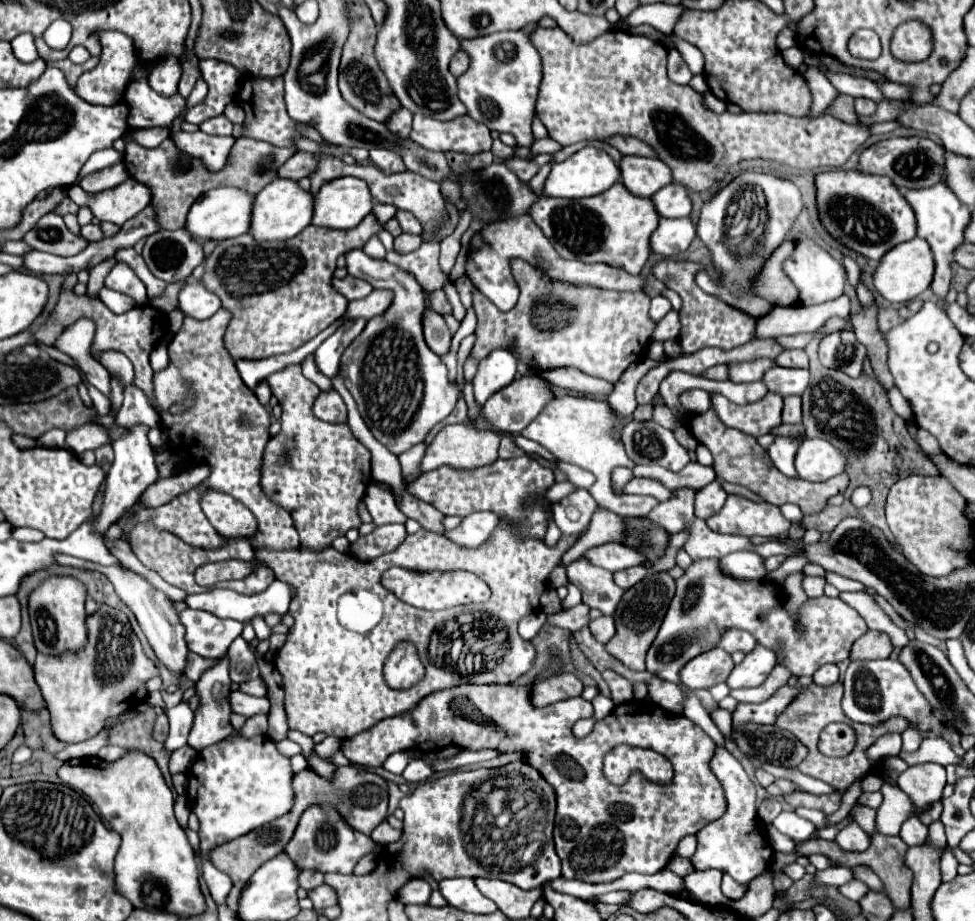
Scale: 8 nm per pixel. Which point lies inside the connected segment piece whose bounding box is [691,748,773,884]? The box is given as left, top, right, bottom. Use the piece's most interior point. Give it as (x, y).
(734, 844)

